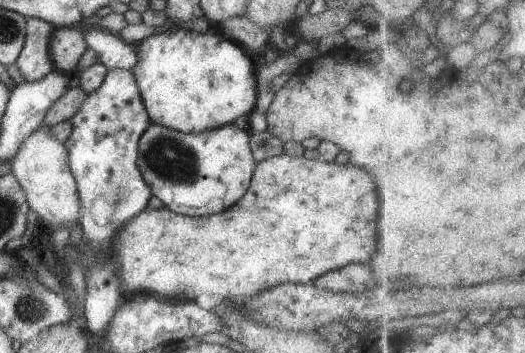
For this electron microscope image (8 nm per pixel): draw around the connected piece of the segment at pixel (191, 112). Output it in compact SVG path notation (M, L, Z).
M173 25L169 29L157 27L155 33L134 43L138 63L131 72L136 78L141 100L152 122L182 133L196 133L235 123L239 116L249 117L256 109L257 74L243 49L215 28L202 34L189 25Z

